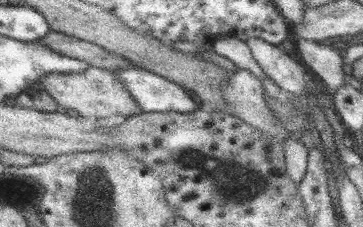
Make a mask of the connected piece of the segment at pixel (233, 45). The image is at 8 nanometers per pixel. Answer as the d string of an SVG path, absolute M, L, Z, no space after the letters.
M220 35L211 42L212 51L234 65L248 72L252 72L259 79L267 78L266 73L252 59L251 53L244 41L238 40L236 37Z

